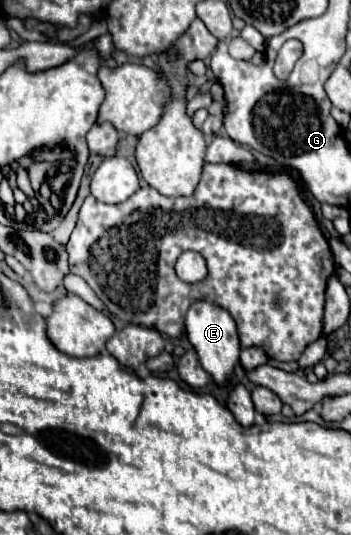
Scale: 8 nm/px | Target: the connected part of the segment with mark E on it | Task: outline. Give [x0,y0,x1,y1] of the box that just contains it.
[186,301,240,383]

